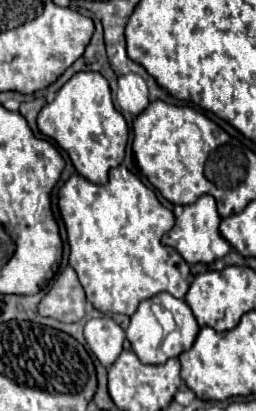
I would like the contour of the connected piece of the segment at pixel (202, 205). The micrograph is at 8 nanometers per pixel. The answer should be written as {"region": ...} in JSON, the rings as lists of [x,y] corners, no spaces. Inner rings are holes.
{"region":[[[203,195],[195,203],[183,207],[183,213],[177,217],[175,227],[163,235],[161,243],[167,247],[173,247],[189,265],[191,263],[213,263],[215,259],[221,259],[231,251],[231,245],[219,233],[219,223],[221,223],[221,217],[217,213],[213,197]]]}

